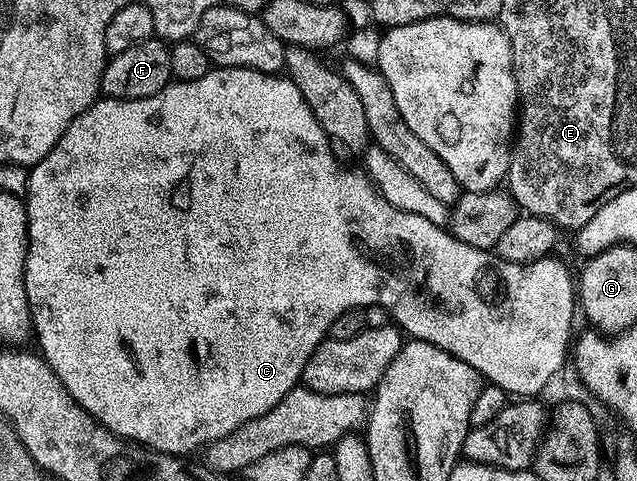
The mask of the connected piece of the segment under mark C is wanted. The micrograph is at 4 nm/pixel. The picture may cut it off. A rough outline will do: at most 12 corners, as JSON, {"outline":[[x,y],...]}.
{"outline":[[286,75],[100,98],[30,169],[33,336],[186,457],[333,322],[538,397],[561,261],[335,161]]}

